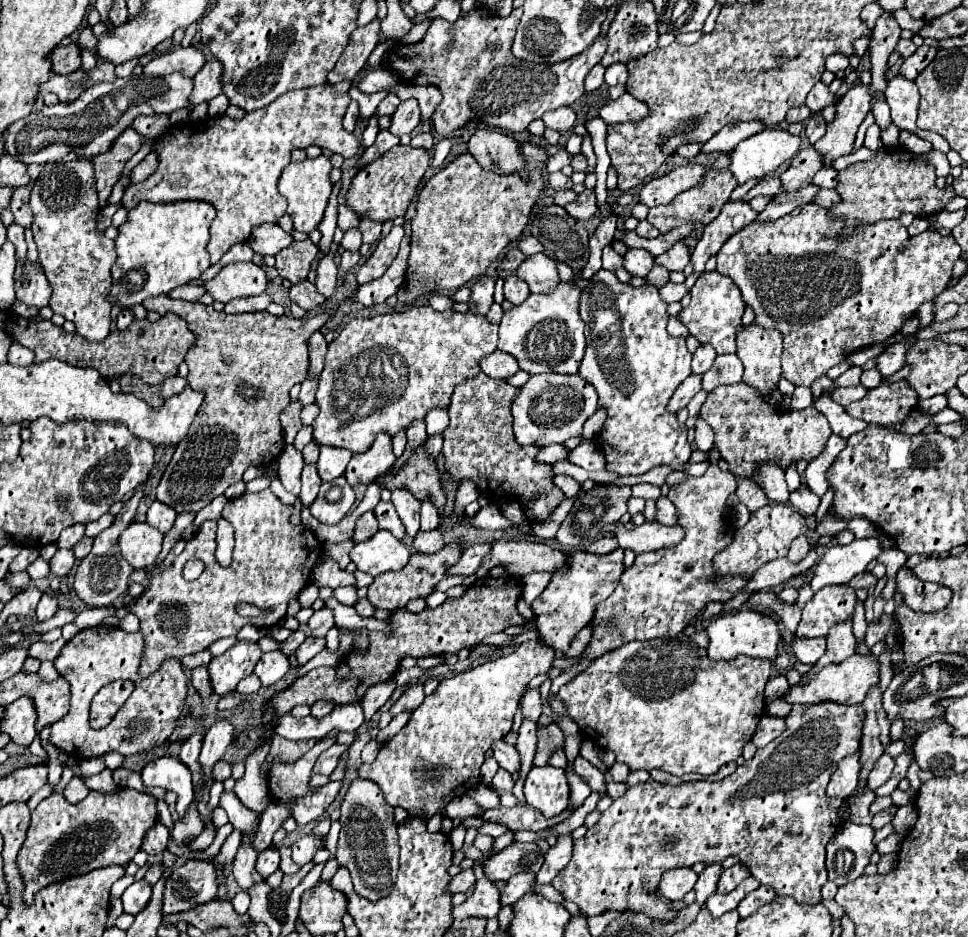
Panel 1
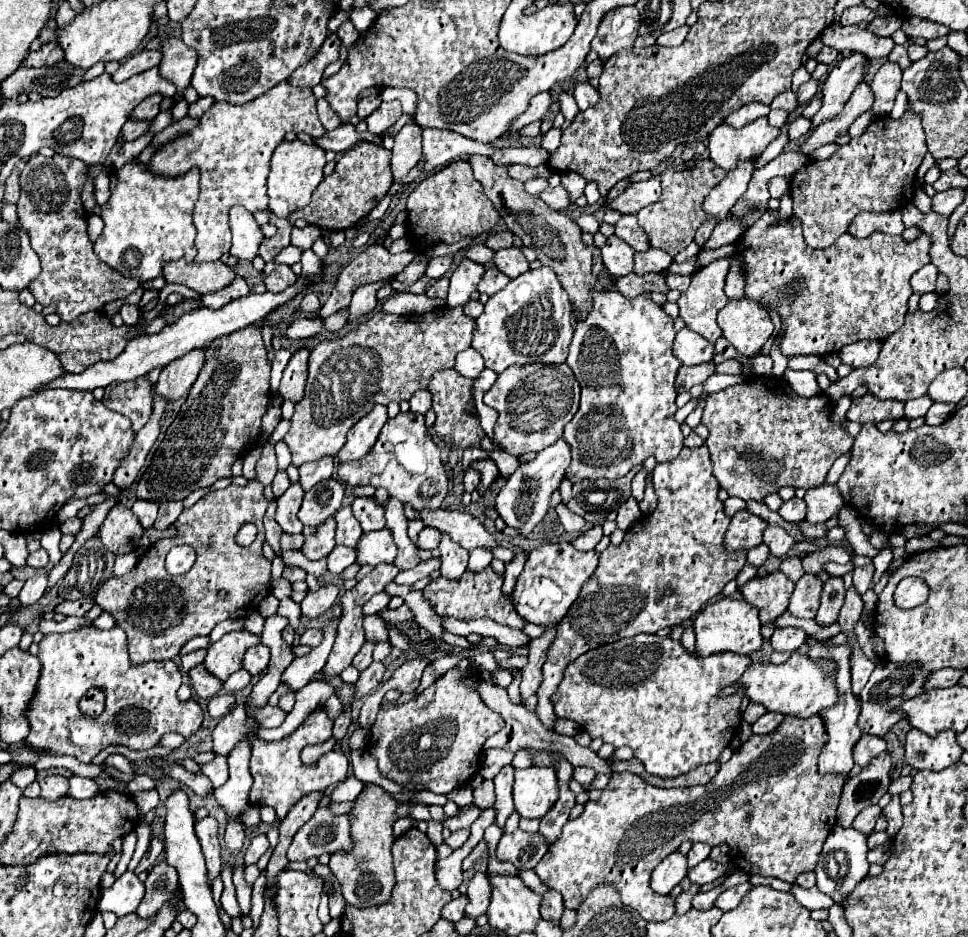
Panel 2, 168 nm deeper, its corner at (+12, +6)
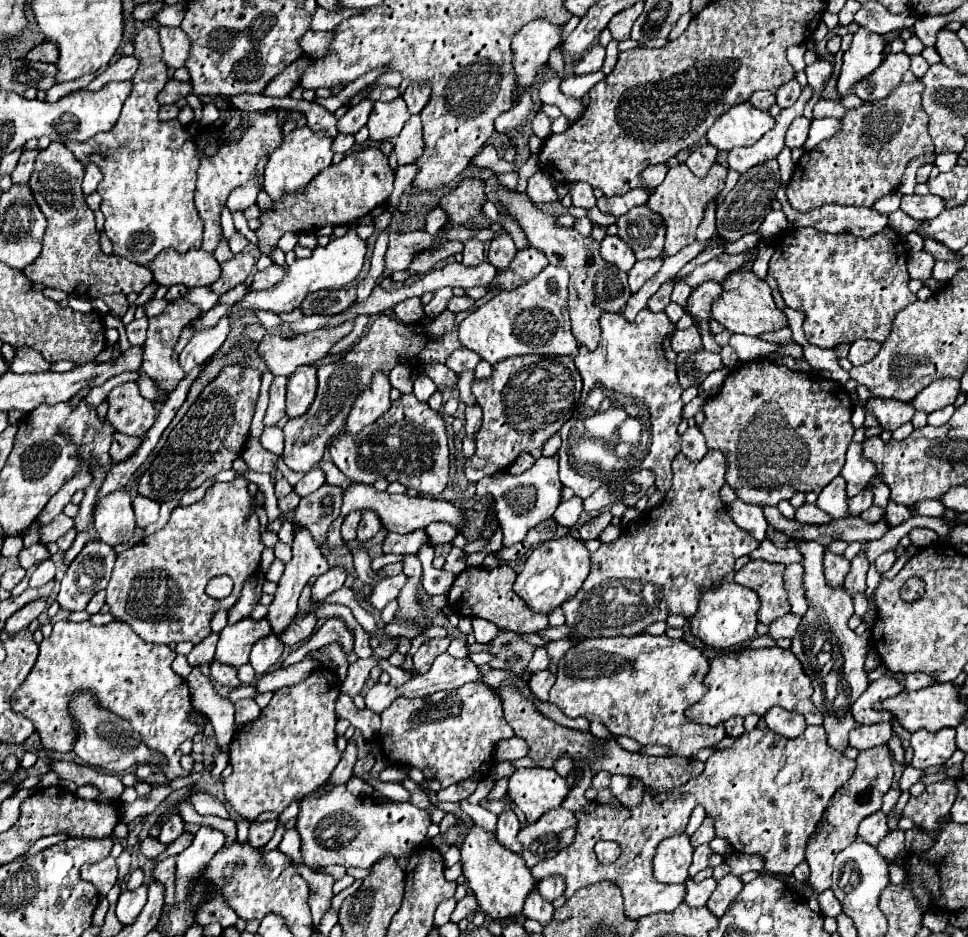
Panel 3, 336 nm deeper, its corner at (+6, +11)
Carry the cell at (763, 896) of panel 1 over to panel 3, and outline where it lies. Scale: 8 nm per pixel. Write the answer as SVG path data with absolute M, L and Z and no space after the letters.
M723 876L719 882L717 882L717 890L711 894L709 902L707 902L707 908L715 914L715 916L723 916L727 906L735 900L735 896L743 890L743 880L737 878L737 876Z

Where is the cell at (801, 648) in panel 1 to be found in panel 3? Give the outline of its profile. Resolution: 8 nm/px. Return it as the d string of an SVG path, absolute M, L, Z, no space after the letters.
M789 612L769 624L769 636L773 640L779 640L779 638L793 640L793 634L797 634L797 626L801 626L801 618L797 614Z

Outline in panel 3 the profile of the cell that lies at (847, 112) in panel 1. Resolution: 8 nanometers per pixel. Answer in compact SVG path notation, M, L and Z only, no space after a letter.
M861 28L853 34L853 42L843 56L843 68L837 80L839 96L845 96L861 78L867 78L883 62L885 42L879 34Z

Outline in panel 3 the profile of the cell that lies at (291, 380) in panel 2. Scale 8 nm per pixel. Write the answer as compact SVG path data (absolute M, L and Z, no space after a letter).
M301 366L287 378L287 416L295 418L307 412L315 398L317 376L315 366Z

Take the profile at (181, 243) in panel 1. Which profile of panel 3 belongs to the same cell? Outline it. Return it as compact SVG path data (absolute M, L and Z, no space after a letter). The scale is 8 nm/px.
M143 28L135 38L135 56L141 58L141 64L133 76L133 92L123 104L123 112L107 134L97 134L87 142L65 142L65 146L75 154L77 160L83 164L97 164L103 172L103 182L99 184L99 194L103 198L101 212L105 216L105 234L113 244L113 254L123 256L135 264L147 266L147 262L153 262L153 258L165 250L175 248L177 252L187 252L191 248L201 246L201 234L203 226L199 220L199 214L193 204L193 192L195 192L195 178L197 168L201 162L201 156L191 142L191 134L181 126L177 120L161 122L157 118L159 104L155 96L161 92L161 86L167 82L167 66L161 60L161 46L159 46L159 34L155 28Z

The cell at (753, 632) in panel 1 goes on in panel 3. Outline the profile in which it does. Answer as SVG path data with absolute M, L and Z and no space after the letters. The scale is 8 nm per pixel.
M723 582L721 586L715 586L707 590L699 600L699 610L691 618L691 632L707 646L711 648L731 648L741 646L755 638L755 626L757 626L757 612L759 612L759 598L753 590L737 586L735 582Z

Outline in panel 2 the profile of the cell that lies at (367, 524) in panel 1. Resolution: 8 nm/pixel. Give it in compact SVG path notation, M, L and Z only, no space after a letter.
M343 507L341 511L337 511L335 519L337 519L337 543L357 549L363 531L359 527L359 521L353 517L351 507Z

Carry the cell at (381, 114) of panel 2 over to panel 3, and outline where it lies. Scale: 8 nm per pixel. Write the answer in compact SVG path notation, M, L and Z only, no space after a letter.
M401 96L391 102L375 102L367 122L369 140L393 140L403 130L403 124L409 120L409 116L411 114Z

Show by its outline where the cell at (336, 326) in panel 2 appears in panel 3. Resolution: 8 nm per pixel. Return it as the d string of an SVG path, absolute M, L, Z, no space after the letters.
M353 320L333 326L333 330L317 328L313 332L301 334L293 340L283 340L279 336L265 334L259 344L259 354L263 356L269 370L279 376L289 376L301 364L313 364L323 358L329 348L333 348L341 338L345 338L353 328Z

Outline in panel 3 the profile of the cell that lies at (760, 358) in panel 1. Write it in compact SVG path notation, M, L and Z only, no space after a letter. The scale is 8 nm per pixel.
M735 272L735 274L727 276L723 280L723 294L717 302L713 302L711 314L727 330L737 330L739 334L751 334L751 336L761 336L765 332L779 330L779 328L787 326L787 318L775 306L769 284L755 278L753 272Z

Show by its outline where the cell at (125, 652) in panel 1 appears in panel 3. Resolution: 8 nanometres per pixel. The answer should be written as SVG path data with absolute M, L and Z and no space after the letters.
M61 620L53 624L53 632L49 638L43 638L39 644L39 658L27 676L27 680L21 684L21 690L13 694L13 710L27 716L35 724L35 732L41 738L41 744L47 750L55 752L73 752L73 718L69 718L69 694L73 690L93 690L97 694L97 704L105 706L105 710L111 710L119 718L125 718L129 724L135 726L135 730L141 734L143 742L159 750L167 756L169 766L169 780L173 780L173 760L175 760L175 778L187 776L187 772L179 766L181 750L179 744L187 738L193 738L195 734L203 732L203 722L193 722L191 714L195 708L191 706L191 694L183 690L183 678L179 678L171 670L171 662L175 658L175 652L167 646L155 646L143 642L125 622L113 620L105 626L91 626L91 622L69 622Z

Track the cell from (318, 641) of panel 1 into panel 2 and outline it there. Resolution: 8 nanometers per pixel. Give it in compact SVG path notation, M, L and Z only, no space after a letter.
M307 629L301 635L301 645L309 645L309 647L317 647L323 641L323 631L321 629Z

